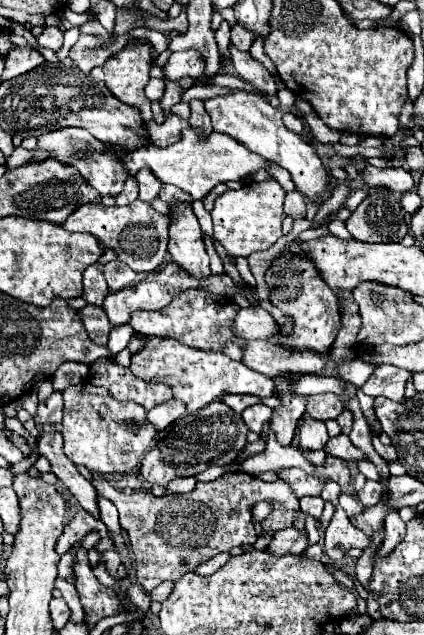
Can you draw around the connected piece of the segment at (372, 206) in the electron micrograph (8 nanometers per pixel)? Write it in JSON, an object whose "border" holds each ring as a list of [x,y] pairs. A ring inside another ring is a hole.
{"border":[[[368,190],[368,196],[346,220],[346,228],[352,238],[360,242],[400,242],[408,234],[408,224],[404,220],[400,200],[390,190]]]}

